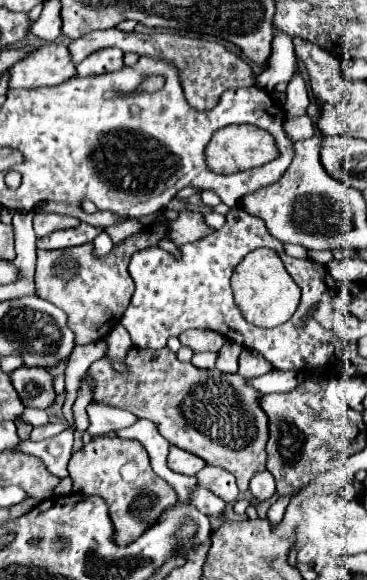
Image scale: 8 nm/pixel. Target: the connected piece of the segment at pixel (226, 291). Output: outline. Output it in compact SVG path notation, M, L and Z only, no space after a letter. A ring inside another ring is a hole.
M233 208L227 214L227 224L221 230L215 230L207 238L201 238L193 244L179 248L183 258L175 260L169 252L161 248L147 248L133 254L129 264L129 274L135 282L135 292L129 308L125 310L121 324L131 334L131 340L137 348L163 348L169 336L179 336L191 328L207 328L223 334L227 340L237 342L245 348L257 350L263 354L275 370L317 370L331 368L331 308L335 290L327 284L331 280L327 266L313 260L297 260L285 254L283 244L277 242L265 228L261 218L251 216L241 208ZM255 248L273 248L283 260L289 276L301 288L301 304L297 312L285 324L263 330L251 326L233 300L231 276L235 266ZM311 306L319 306L315 316L305 322L303 328L297 324L309 312Z

